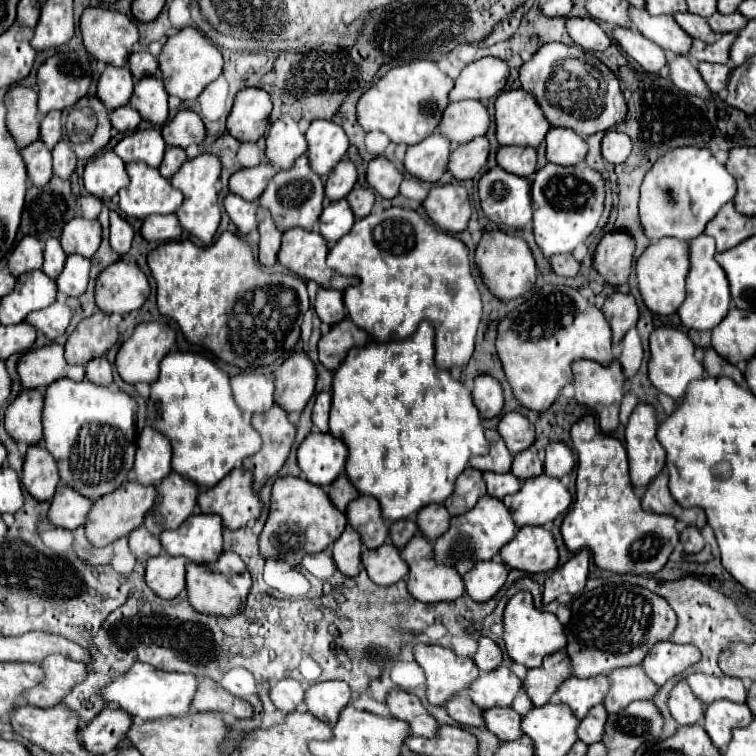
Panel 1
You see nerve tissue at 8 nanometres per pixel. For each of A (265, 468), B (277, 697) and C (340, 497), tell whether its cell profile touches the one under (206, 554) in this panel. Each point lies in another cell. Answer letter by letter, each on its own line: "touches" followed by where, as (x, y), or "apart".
A: apart
B: apart
C: apart

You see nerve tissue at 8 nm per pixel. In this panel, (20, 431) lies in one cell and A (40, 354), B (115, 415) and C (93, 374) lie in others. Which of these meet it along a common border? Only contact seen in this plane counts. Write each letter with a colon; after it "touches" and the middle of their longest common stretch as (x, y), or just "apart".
A: touches (33, 388)
B: touches (41, 415)
C: apart

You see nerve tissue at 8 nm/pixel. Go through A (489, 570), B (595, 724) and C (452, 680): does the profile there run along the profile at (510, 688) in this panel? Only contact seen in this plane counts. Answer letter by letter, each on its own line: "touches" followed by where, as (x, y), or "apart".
A: apart
B: apart
C: touches (472, 681)

